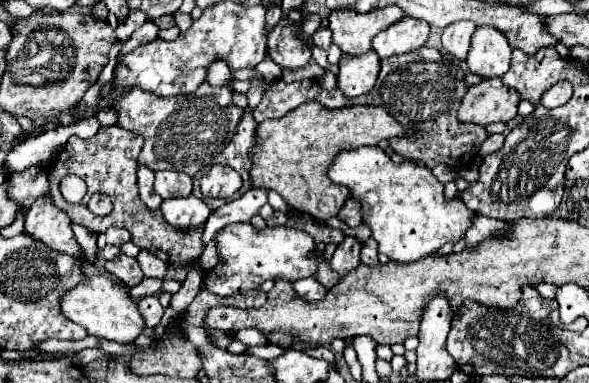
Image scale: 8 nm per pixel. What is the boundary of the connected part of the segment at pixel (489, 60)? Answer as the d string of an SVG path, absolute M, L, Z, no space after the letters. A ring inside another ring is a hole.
M479 26L471 36L471 48L467 56L469 70L483 78L503 76L509 68L511 46L505 34L493 26Z

